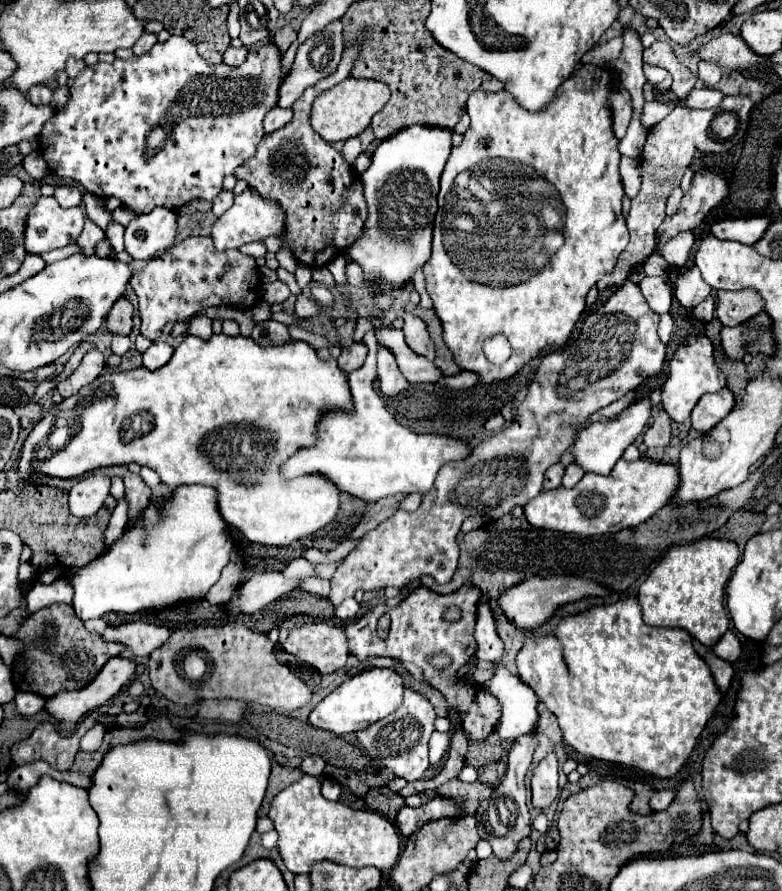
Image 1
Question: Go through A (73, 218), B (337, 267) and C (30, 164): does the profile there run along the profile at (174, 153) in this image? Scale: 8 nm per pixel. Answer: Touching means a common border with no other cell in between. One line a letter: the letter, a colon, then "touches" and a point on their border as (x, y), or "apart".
A: apart
B: apart
C: touches (44, 159)

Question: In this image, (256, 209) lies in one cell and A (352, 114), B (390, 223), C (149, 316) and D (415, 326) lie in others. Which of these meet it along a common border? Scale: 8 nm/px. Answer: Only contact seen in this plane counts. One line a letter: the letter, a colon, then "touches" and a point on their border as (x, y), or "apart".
A: apart
B: apart
C: touches (219, 249)
D: apart

